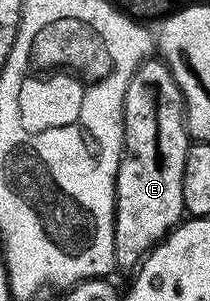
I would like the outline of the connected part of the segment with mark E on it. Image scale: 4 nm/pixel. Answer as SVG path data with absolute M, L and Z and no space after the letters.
M147 58L138 66L122 106L122 160L114 182L114 267L133 272L153 247L165 239L179 223L183 222L184 205L184 161L190 148L191 138L186 130L182 94L166 68L157 58Z

